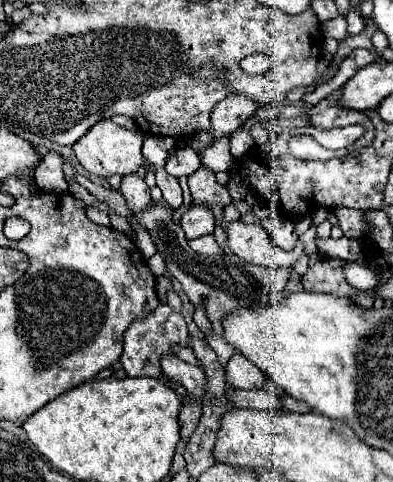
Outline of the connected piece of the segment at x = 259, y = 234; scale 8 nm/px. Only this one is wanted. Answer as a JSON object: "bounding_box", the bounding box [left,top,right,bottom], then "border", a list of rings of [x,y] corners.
{"bounding_box":[227,220,304,272],"border":[[[239,220],[231,222],[227,228],[227,238],[233,254],[263,268],[283,268],[291,272],[295,262],[304,255],[304,245],[303,252],[301,246],[290,252],[279,250],[259,224],[243,224]]]}

